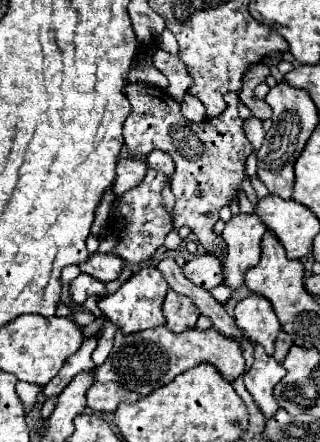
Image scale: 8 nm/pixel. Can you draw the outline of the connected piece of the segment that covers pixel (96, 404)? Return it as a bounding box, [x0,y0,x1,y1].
[86,382,138,412]

